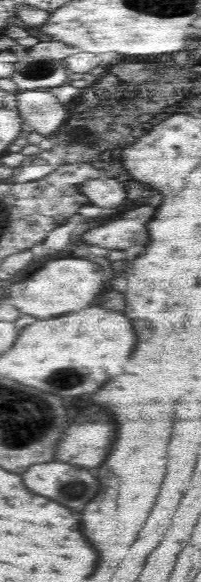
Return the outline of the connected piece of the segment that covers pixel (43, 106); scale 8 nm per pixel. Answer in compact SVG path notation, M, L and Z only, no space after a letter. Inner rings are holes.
M49 89L24 90L17 95L21 120L31 126L33 132L47 136L65 122L63 106Z

